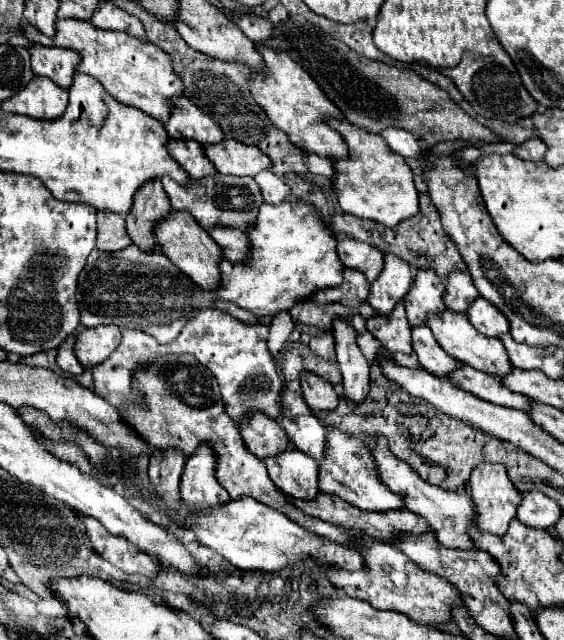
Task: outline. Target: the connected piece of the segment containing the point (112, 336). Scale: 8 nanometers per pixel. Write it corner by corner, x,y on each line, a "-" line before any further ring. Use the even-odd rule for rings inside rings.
99,325
85,329
77,335
75,355
83,367
95,367
103,363
119,345
121,329
117,325

